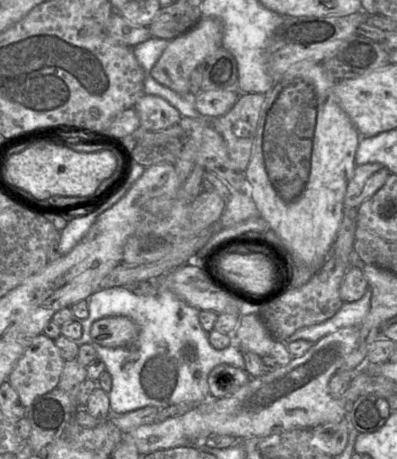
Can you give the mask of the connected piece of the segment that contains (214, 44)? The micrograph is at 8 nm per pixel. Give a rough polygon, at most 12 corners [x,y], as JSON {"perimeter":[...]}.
{"perimeter":[[217,18],[171,40],[153,78],[183,96],[193,70],[222,47]]}

